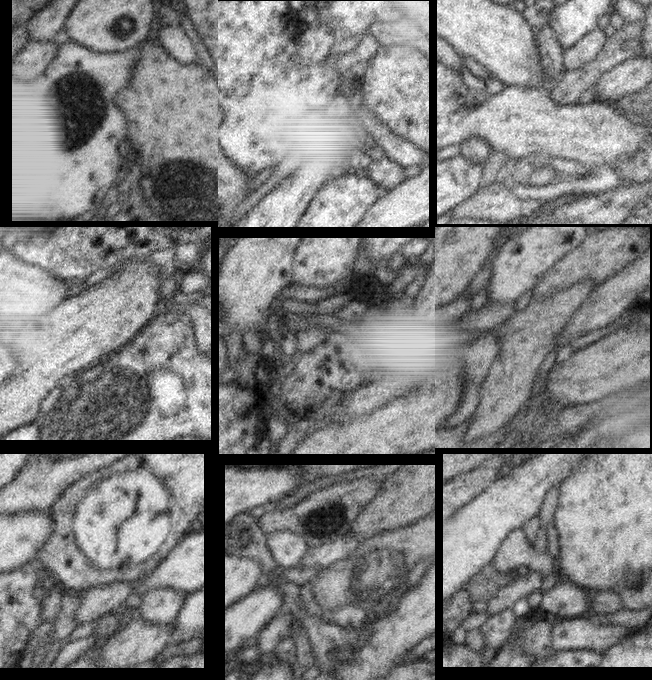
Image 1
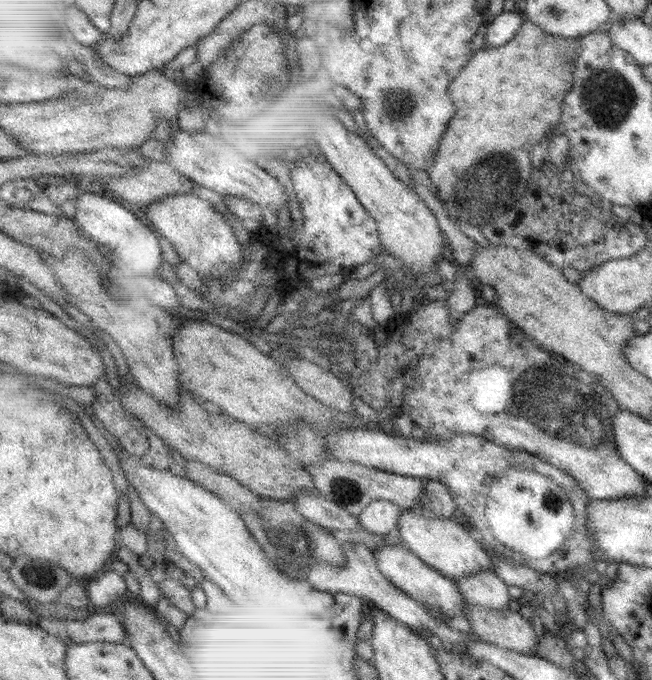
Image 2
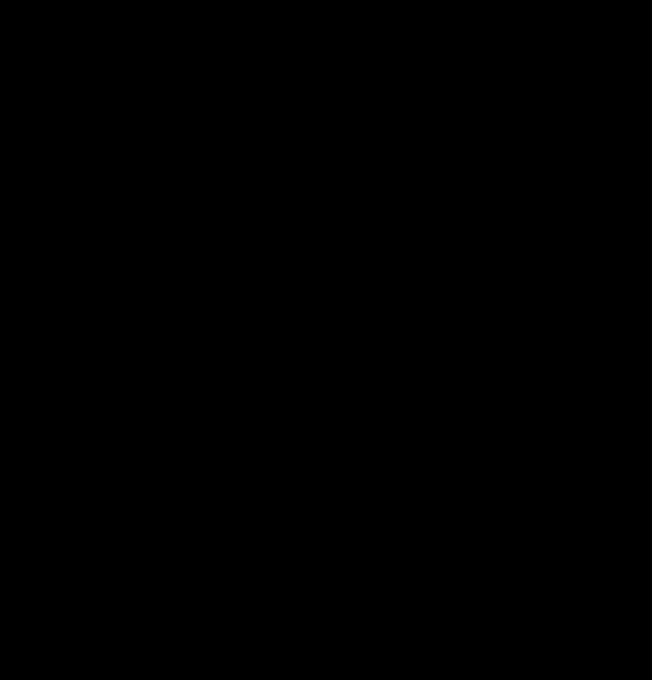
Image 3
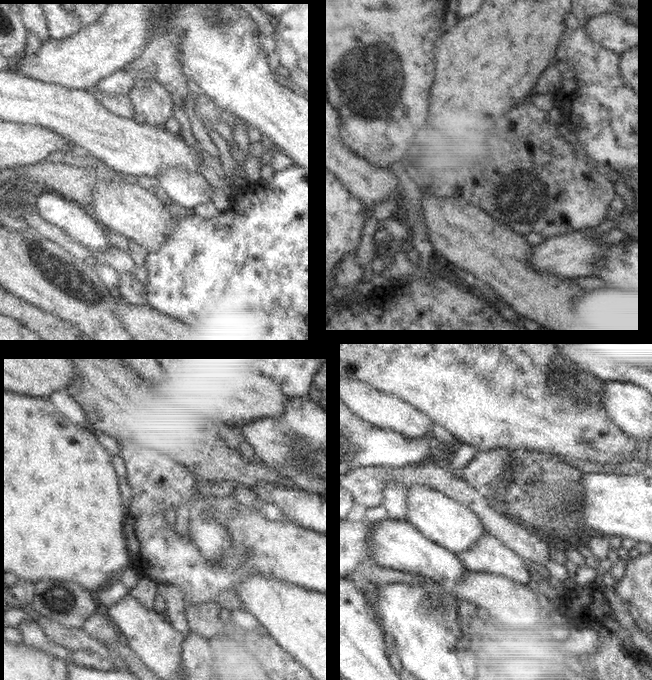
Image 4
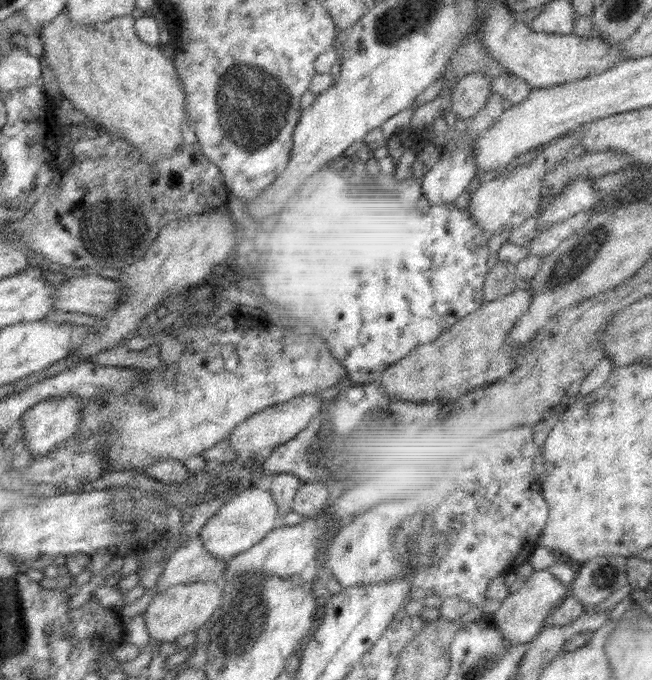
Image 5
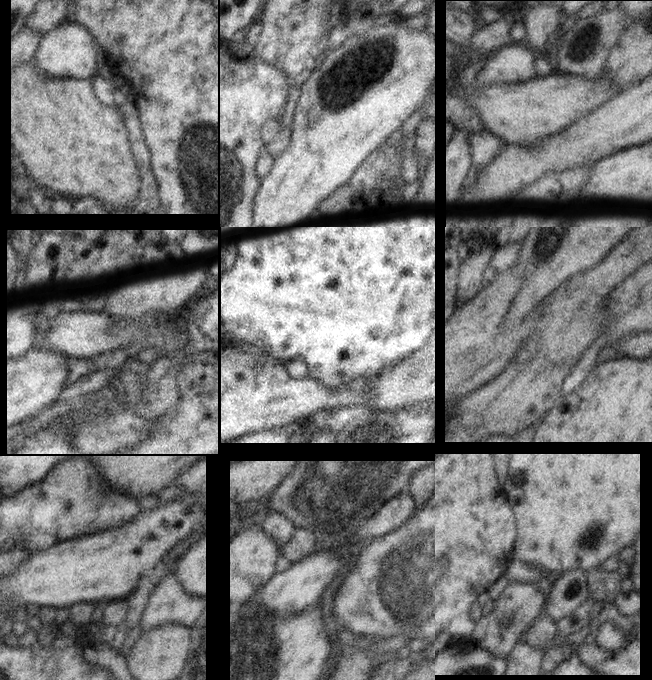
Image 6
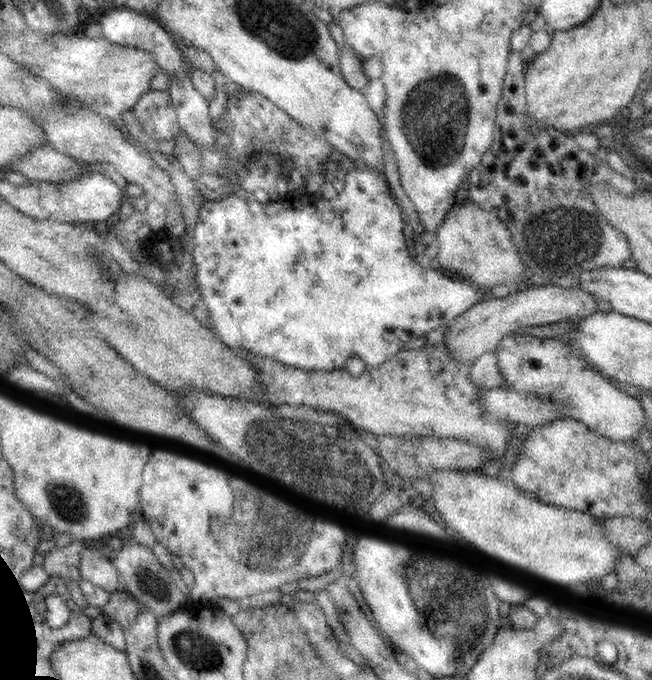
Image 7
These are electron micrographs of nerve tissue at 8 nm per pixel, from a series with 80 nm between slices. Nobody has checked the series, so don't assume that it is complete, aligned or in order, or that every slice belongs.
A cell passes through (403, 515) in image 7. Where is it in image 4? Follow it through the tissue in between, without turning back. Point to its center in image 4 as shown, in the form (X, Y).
(442, 520)

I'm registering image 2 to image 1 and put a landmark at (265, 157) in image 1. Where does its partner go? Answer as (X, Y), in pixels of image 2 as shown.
(396, 136)

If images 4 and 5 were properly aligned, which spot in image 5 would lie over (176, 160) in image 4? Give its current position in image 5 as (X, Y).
(445, 160)

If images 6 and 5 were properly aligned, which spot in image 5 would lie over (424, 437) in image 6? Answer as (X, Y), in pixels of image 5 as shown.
(448, 419)

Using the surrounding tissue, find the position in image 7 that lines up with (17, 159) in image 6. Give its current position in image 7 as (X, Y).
(632, 99)

